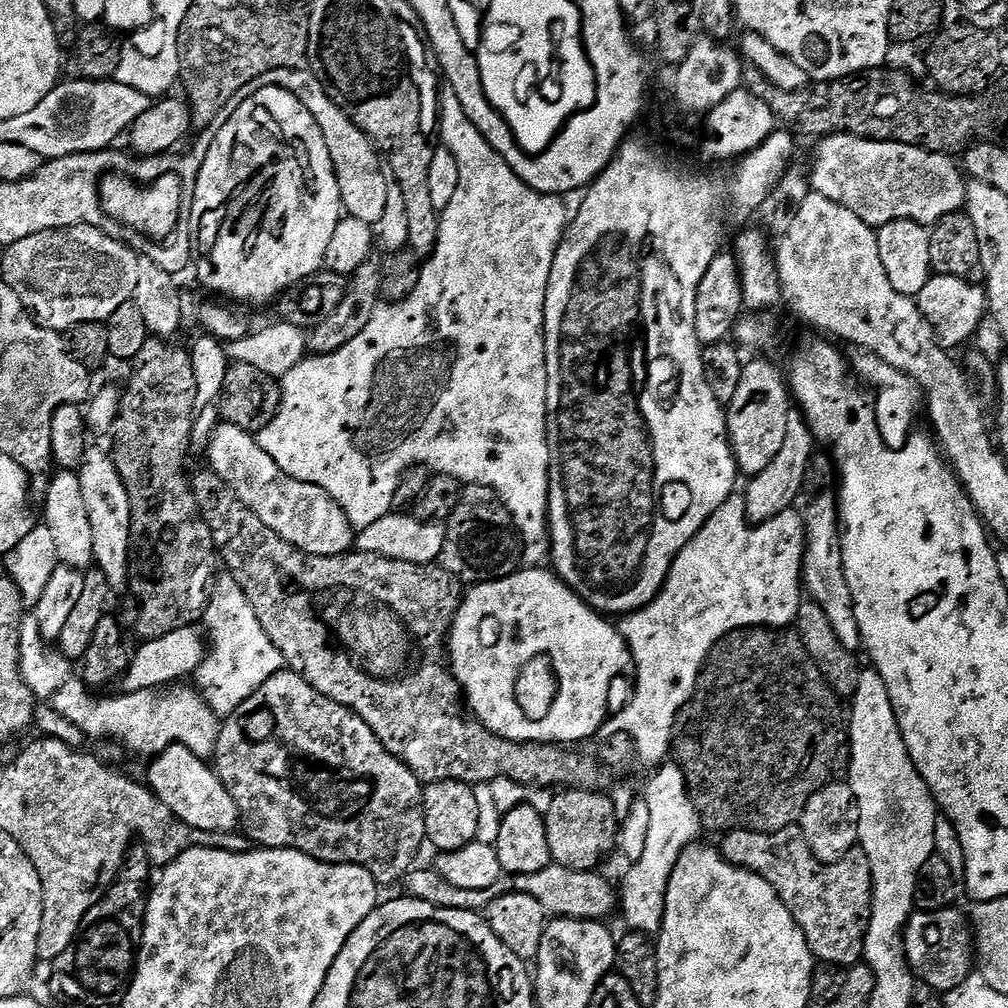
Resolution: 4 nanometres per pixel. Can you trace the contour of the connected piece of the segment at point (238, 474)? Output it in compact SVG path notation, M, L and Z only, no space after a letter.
M222 422L215 430L208 446L209 467L215 472L233 491L240 500L253 510L269 528L272 528L278 536L286 540L295 548L304 553L314 554L316 557L340 556L349 551L356 540L356 534L352 524L348 520L344 509L336 500L332 500L325 491L322 491L313 483L302 482L292 475L286 474L284 470L270 454L266 454L255 440L255 437L240 427Z

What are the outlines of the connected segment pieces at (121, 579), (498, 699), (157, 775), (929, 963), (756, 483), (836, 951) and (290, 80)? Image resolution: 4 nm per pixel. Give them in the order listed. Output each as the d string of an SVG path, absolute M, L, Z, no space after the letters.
M89 447L79 461L78 475L82 498L89 512L90 529L93 530L92 559L95 567L104 572L112 590L127 589L130 584L130 494L116 472L111 455L100 448Z
M528 566L523 570L525 572L509 571L507 574L504 574L509 574L509 576L501 575L499 578L489 578L481 583L471 585L463 593L460 608L456 611L452 628L448 632L446 660L450 665L452 676L460 683L460 691L465 696L471 715L494 734L517 742L572 746L575 745L572 744L575 740L584 740L587 736L594 735L599 728L603 729L605 727L606 717L610 712L610 709L608 710L608 691L611 690L612 683L616 680L616 675L627 664L629 667L630 653L623 636L620 635L619 627L615 623L611 624L608 621L611 619L605 618L601 613L590 607L577 592L573 592L556 575L555 571L547 570L548 572L543 572L544 568L540 566Z
M171 744L151 761L148 768L147 787L183 823L190 828L207 832L230 832L241 823L240 807L226 790L226 786L207 759L196 756L182 744Z
M959 907L943 908L937 912L913 911L904 929L904 954L908 958L908 967L912 969L917 981L929 984L933 993L947 994L974 972L974 933L967 915L959 912Z
M794 408L789 409L786 433L782 440L781 449L774 456L774 460L766 466L766 470L747 481L748 488L744 490L744 505L746 506L747 516L751 523L766 521L770 517L784 512L785 509L795 503L793 500L798 494L798 489L803 486L805 478L808 478L815 450L815 436L809 430L803 413Z
M799 826L762 832L760 846L754 846L754 840L744 844L742 850L738 846L738 868L758 864L754 872L774 886L804 932L813 957L828 966L861 963L864 935L872 913L872 873L868 870L867 858L856 854L838 864L822 864L812 853Z
M273 68L271 72L263 72L260 76L261 85L273 85L291 89L299 95L300 100L309 108L310 114L318 122L322 130L322 138L326 138L326 150L330 150L332 168L338 178L338 190L340 191L340 203L343 211L363 224L375 226L386 209L387 184L383 178L380 163L381 153L375 144L368 139L365 132L356 125L338 107L326 90L320 85L319 80L312 75L311 71L293 70L291 68Z

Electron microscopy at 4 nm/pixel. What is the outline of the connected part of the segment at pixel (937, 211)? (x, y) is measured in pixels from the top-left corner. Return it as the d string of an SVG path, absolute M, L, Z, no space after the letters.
M844 133L823 137L817 144L810 169L811 189L846 206L873 228L902 220L914 221L928 228L942 217L965 207L967 183L959 165L955 165L955 159L947 153L929 151L908 143L895 143L893 140L862 139L861 136Z

